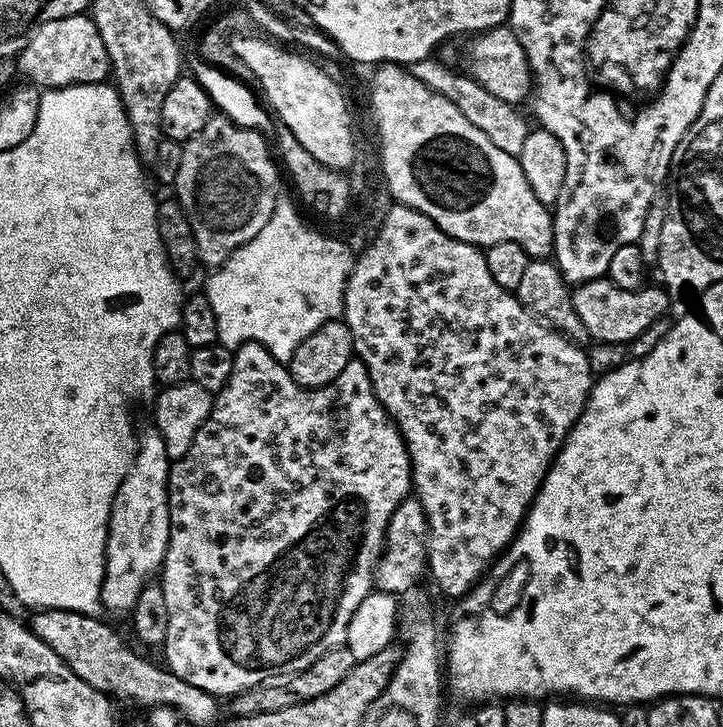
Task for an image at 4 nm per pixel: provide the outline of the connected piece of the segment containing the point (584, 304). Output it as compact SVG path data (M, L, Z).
M601 278L572 288L574 310L582 318L589 337L602 343L622 343L627 345L638 338L652 322L669 315L668 300L670 296L663 287L645 286L634 290L622 290L612 280Z

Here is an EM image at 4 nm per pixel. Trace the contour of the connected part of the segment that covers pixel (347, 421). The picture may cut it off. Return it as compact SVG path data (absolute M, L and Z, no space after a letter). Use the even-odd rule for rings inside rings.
M246 342L242 347L233 351L232 357L234 358L234 370L230 370L230 378L226 378L226 386L222 386L222 390L215 393L208 420L202 422L198 434L194 434L194 442L190 442L190 450L186 450L186 454L182 454L176 460L171 461L168 470L170 538L168 539L168 549L164 555L162 569L164 580L159 581L162 594L165 595L167 609L167 629L162 645L165 660L163 660L163 663L169 672L173 672L178 678L182 678L182 682L190 682L190 686L198 686L198 690L206 690L211 696L217 698L231 698L237 696L240 692L248 691L249 688L259 688L261 684L271 681L273 678L287 678L294 672L306 670L306 666L316 662L322 654L326 654L335 648L345 647L346 630L350 624L350 618L354 616L354 610L362 604L362 598L366 598L369 592L373 591L376 563L379 562L380 552L384 549L384 535L386 534L386 526L390 522L390 514L394 514L396 507L408 497L412 487L412 464L408 460L408 451L404 445L404 439L400 437L400 431L396 429L396 423L390 419L387 410L378 402L378 398L372 389L370 374L360 359L354 358L351 360L346 366L346 370L342 370L342 374L338 374L338 378L334 378L334 382L330 382L321 388L303 388L298 386L298 382L294 382L294 378L288 372L287 363L274 358L274 354L270 354L270 350L258 342Z

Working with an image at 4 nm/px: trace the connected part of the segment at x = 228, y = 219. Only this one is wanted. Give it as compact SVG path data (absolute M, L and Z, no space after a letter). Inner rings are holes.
M213 114L211 118L206 122L206 126L202 126L202 130L198 130L198 134L194 134L190 137L190 139L183 141L184 149L182 150L182 166L178 166L178 178L176 179L175 185L174 185L174 196L175 199L179 200L180 205L186 210L186 218L190 218L190 226L194 226L194 238L198 238L198 254L200 255L199 263L201 265L204 264L212 264L211 266L219 266L227 262L227 260L230 258L230 254L234 254L234 250L238 250L242 247L243 244L246 242L250 242L250 238L254 238L258 234L258 230L262 230L262 226L266 226L266 222L270 222L270 214L274 214L274 206L276 205L277 199L278 199L278 193L276 193L276 187L279 186L280 180L278 177L276 177L276 166L278 168L277 161L274 159L273 153L268 153L268 146L270 150L270 144L268 141L268 144L263 135L261 133L256 132L253 128L243 128L242 125L238 125L231 120L230 117L225 116L223 114Z

